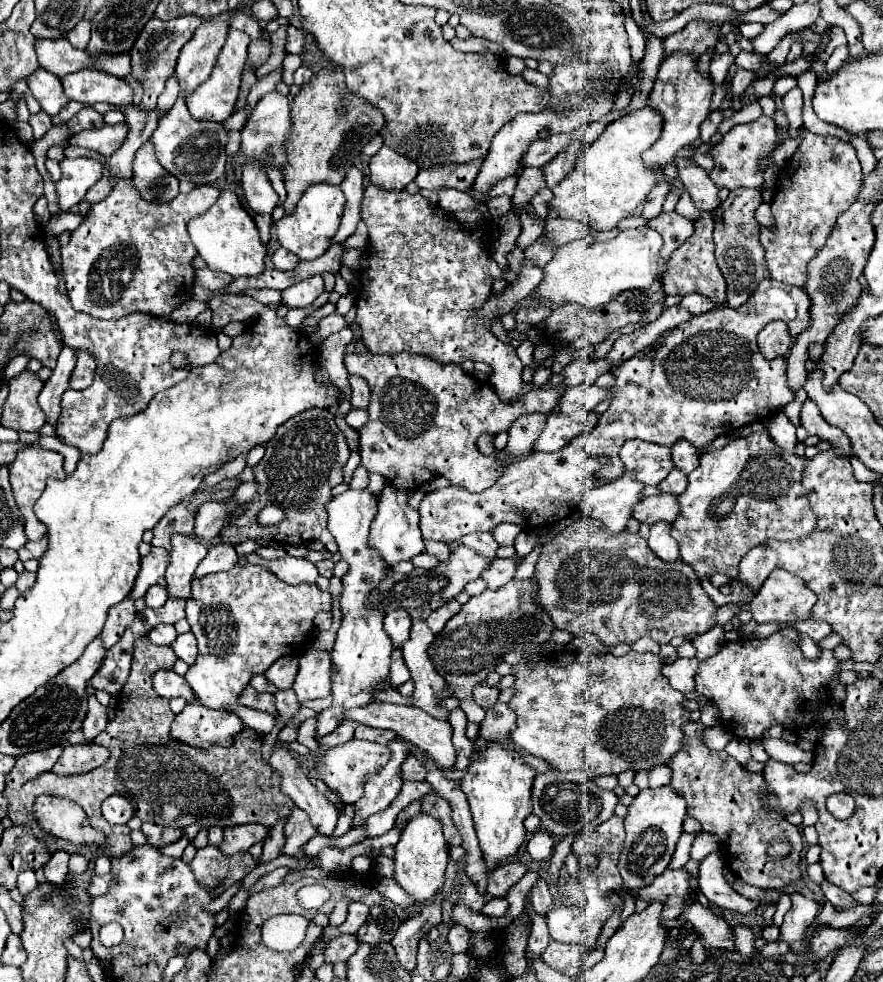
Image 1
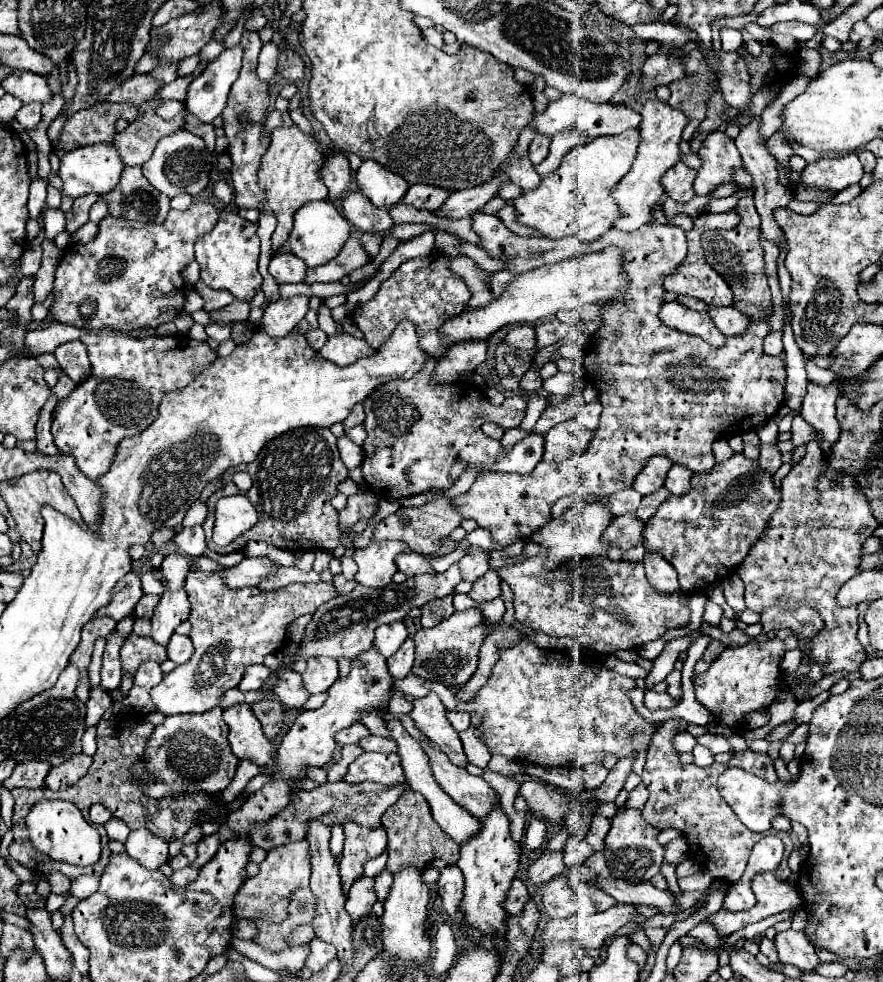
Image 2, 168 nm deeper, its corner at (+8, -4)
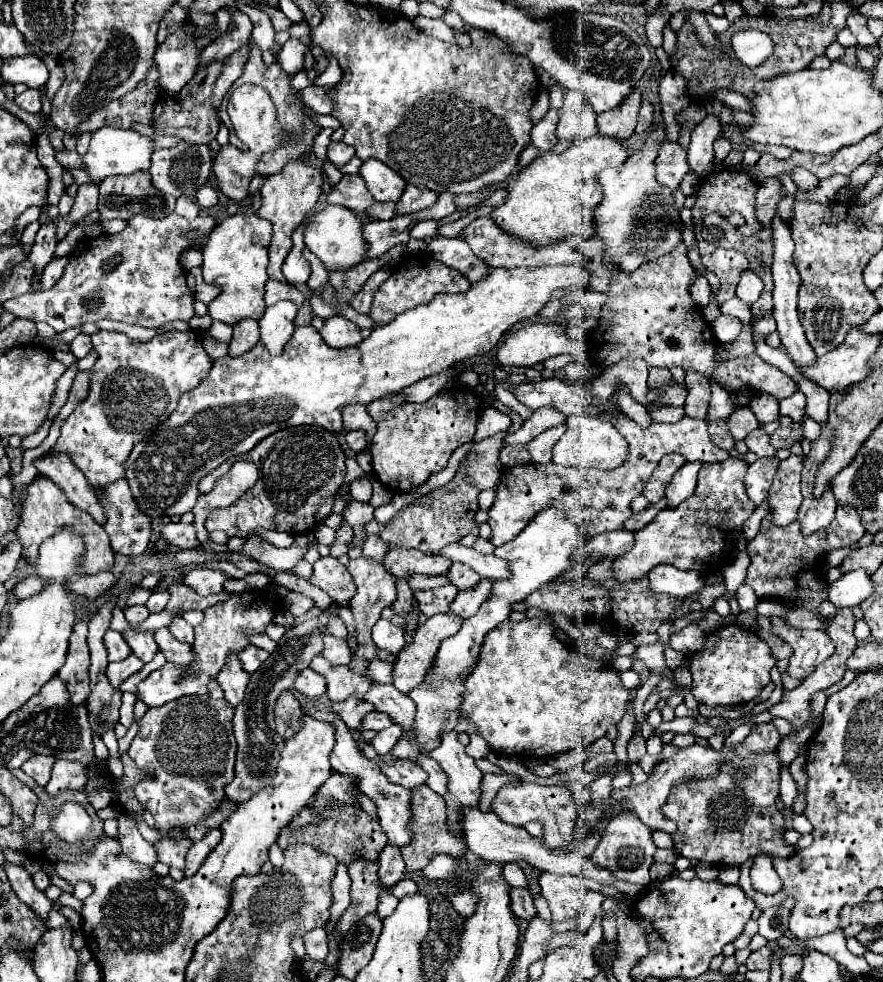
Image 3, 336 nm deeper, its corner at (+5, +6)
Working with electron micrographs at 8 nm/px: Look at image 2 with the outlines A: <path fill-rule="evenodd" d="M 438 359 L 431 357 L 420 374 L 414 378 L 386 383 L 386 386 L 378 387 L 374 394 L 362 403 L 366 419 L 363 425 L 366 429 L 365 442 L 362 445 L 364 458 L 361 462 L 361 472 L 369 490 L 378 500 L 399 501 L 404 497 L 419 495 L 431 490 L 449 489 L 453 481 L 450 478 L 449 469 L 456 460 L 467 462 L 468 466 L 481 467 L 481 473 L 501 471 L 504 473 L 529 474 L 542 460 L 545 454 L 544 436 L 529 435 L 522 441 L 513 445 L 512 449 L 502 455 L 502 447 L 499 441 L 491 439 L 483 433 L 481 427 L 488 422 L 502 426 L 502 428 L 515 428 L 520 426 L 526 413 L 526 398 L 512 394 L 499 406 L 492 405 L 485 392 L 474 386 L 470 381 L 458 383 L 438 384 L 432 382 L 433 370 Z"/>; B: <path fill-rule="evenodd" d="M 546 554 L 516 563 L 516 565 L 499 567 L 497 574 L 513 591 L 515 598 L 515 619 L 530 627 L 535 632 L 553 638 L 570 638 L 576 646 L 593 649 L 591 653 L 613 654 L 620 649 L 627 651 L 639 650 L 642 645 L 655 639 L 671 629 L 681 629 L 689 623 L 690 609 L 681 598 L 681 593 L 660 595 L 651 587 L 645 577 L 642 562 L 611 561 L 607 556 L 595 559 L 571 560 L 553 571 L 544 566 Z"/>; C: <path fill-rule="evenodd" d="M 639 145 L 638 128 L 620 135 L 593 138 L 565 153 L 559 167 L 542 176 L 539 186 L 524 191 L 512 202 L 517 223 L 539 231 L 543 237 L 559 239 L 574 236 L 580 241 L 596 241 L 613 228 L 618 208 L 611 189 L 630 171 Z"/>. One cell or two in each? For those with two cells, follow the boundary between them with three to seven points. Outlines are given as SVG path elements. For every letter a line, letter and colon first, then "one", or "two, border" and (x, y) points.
A: one
B: one
C: one

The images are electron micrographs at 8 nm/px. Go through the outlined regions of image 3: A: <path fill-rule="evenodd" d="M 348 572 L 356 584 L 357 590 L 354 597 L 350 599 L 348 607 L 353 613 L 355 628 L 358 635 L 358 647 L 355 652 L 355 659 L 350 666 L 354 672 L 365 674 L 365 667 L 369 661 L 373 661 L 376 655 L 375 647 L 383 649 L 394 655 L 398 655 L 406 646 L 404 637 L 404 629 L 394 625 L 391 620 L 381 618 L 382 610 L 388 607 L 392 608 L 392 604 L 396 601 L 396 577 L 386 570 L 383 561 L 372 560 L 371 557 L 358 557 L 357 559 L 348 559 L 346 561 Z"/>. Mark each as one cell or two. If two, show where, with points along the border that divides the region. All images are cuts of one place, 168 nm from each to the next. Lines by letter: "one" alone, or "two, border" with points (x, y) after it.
A: two, border (381, 618), (373, 625), (370, 632), (371, 641), (375, 646)

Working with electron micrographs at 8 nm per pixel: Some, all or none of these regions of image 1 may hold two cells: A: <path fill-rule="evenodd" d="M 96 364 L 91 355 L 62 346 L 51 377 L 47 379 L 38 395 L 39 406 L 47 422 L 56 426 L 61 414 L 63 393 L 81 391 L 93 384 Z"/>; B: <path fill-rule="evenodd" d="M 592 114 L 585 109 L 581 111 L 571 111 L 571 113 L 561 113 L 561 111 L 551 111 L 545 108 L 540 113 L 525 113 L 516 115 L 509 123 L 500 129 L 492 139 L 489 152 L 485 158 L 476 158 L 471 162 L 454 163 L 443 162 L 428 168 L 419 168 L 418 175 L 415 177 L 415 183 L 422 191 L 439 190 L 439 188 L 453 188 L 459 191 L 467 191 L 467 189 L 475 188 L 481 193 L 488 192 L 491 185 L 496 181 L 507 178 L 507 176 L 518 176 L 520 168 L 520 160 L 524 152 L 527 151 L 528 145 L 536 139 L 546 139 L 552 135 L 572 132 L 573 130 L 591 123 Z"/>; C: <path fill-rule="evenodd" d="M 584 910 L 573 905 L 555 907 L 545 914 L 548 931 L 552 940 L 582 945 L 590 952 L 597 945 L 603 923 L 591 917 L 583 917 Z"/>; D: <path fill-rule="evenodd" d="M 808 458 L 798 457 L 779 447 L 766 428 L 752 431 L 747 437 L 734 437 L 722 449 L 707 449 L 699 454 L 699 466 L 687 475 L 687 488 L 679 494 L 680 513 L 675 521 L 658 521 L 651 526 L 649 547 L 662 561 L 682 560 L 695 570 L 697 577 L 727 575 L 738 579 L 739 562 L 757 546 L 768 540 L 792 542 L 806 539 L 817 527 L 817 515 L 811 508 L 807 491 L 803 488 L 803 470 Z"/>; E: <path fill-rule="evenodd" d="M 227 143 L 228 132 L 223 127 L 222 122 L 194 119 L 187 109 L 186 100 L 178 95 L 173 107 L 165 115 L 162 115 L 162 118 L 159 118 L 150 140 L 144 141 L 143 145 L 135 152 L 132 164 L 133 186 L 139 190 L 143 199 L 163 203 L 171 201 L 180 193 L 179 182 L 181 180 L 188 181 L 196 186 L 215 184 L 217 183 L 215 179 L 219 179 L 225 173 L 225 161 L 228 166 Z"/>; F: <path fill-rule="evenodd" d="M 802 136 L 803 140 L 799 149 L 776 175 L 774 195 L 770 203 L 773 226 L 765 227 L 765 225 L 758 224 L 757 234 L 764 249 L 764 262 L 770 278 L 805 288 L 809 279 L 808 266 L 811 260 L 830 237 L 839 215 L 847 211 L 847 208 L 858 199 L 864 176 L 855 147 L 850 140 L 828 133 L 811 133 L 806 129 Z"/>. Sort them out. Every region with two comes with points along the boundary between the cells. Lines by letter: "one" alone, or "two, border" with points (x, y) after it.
A: two, border (76, 351), (75, 363), (68, 378), (70, 390)
B: two, border (484, 158), (471, 185), (472, 187)
C: one
D: two, border (672, 523), (670, 532), (678, 545), (680, 559)
E: two, border (150, 140), (156, 160), (179, 181)
F: one

